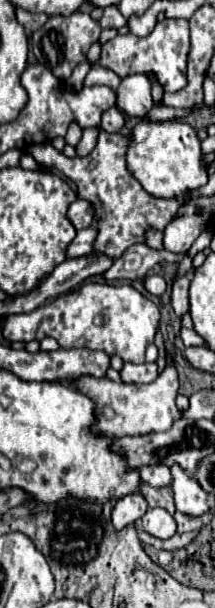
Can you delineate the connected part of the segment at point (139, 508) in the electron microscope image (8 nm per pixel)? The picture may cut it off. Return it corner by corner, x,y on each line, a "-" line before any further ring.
131,493
131,495
117,499
113,505
113,511
111,511
115,529
125,529
127,525
141,519
145,515
145,511
147,511
147,501
143,499
141,493

